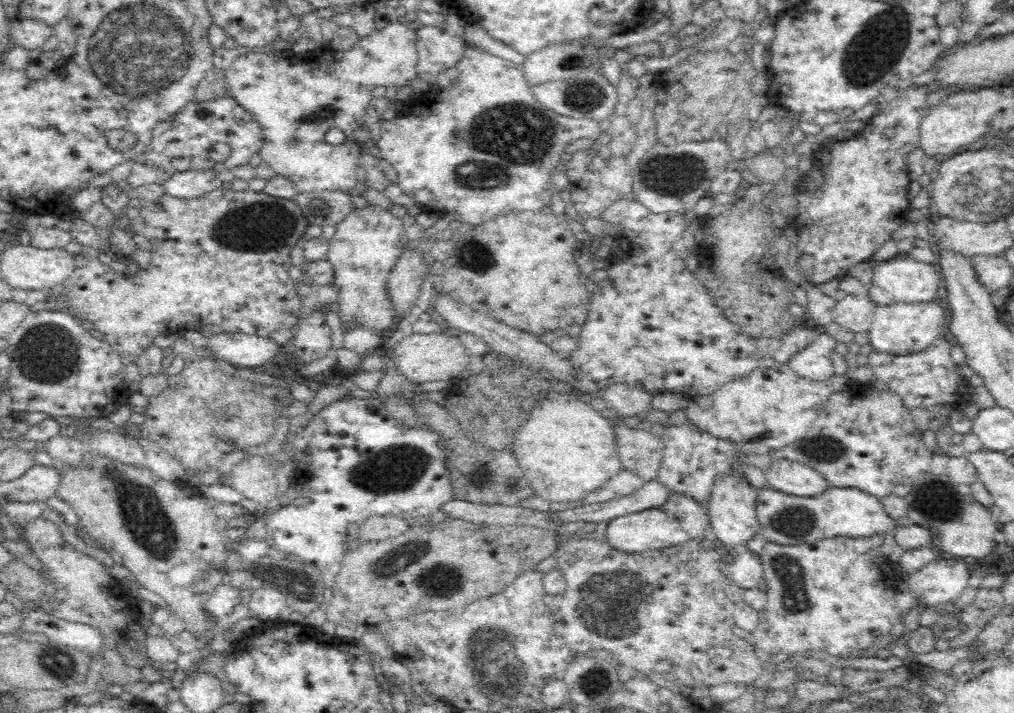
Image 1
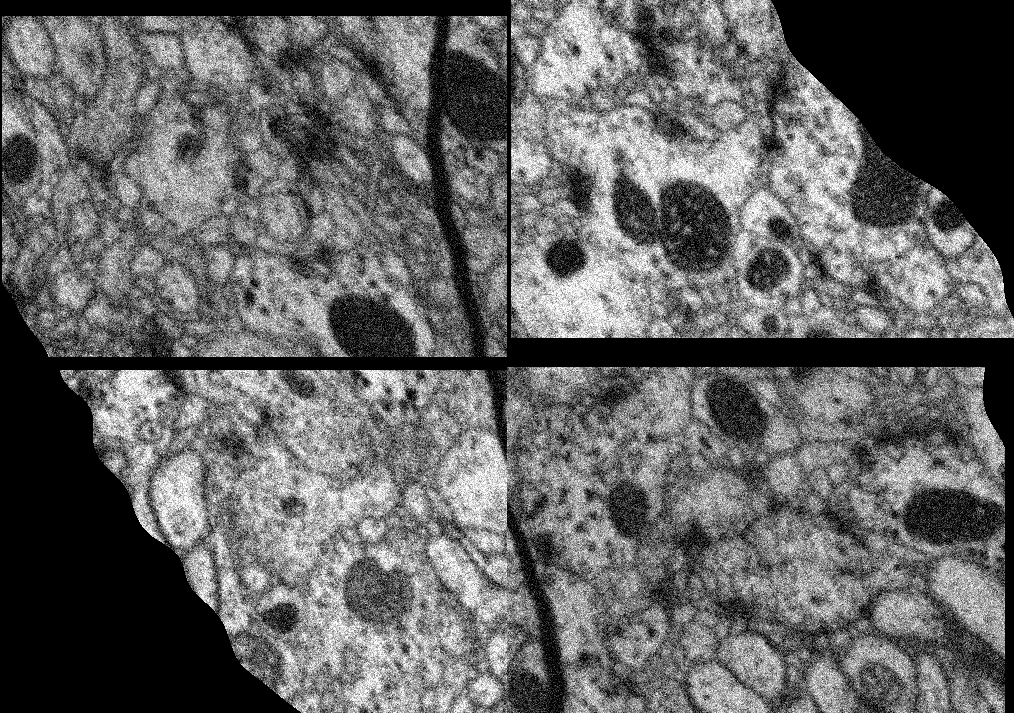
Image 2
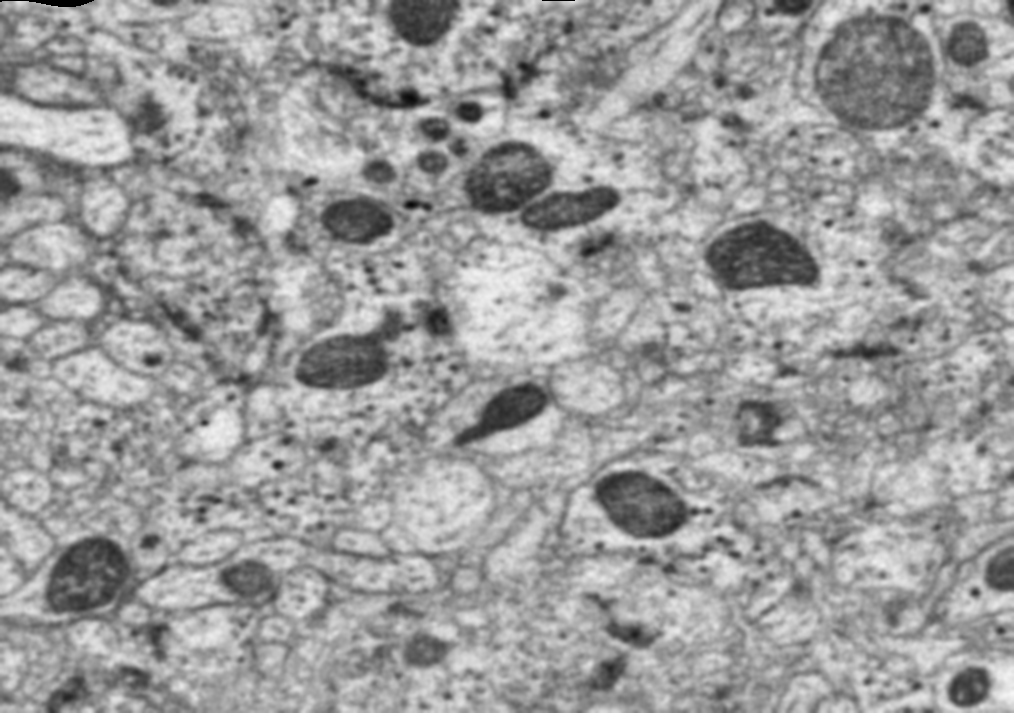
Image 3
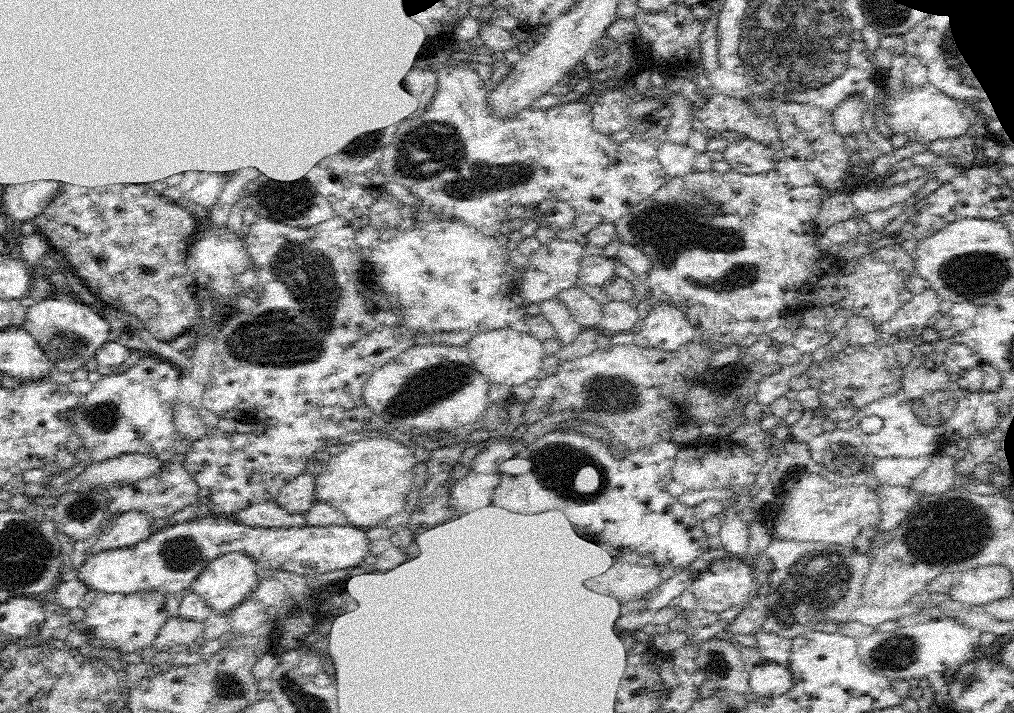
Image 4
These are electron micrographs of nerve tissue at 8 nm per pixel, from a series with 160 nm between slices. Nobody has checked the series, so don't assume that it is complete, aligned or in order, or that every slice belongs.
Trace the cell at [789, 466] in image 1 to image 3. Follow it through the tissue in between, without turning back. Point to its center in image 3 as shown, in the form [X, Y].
[209, 548]

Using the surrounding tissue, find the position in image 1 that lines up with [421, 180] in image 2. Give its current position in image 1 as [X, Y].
[288, 350]

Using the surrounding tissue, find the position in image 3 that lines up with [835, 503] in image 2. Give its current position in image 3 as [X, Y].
[217, 192]

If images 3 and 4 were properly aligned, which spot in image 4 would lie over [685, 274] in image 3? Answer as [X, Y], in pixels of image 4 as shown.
[610, 244]

